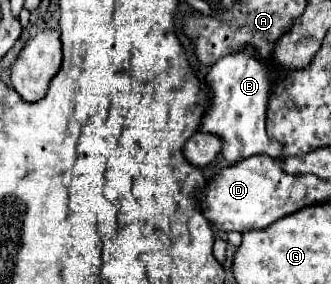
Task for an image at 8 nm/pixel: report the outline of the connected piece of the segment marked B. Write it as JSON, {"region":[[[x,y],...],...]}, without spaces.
{"region":[[[243,48],[233,54],[227,54],[215,62],[215,66],[207,72],[207,84],[211,86],[211,108],[209,114],[203,118],[201,132],[213,132],[225,140],[223,158],[229,164],[237,164],[253,154],[267,154],[267,156],[281,156],[281,144],[269,140],[265,122],[267,122],[267,108],[271,98],[271,66],[265,60],[255,56],[253,48]]]}

